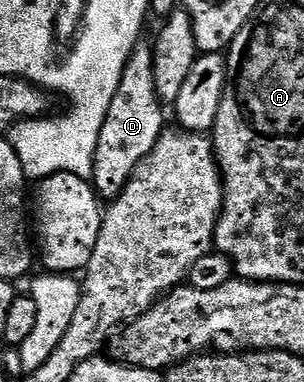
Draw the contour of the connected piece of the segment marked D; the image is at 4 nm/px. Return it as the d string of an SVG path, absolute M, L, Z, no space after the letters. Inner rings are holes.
M140 44L132 51L132 57L126 64L122 80L111 98L112 103L107 103L106 120L98 136L98 148L91 176L97 195L104 200L117 198L124 191L124 185L132 179L132 174L140 167L141 160L155 148L160 135L166 129L165 107L154 88L154 60L151 45Z

